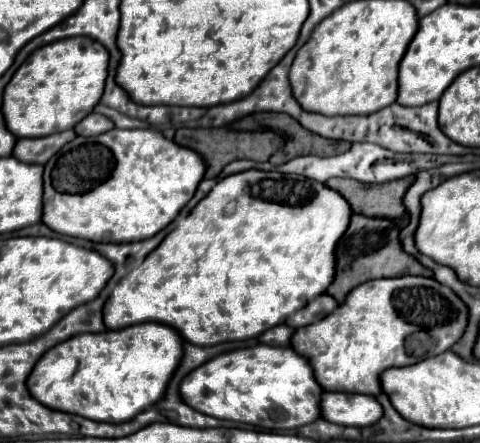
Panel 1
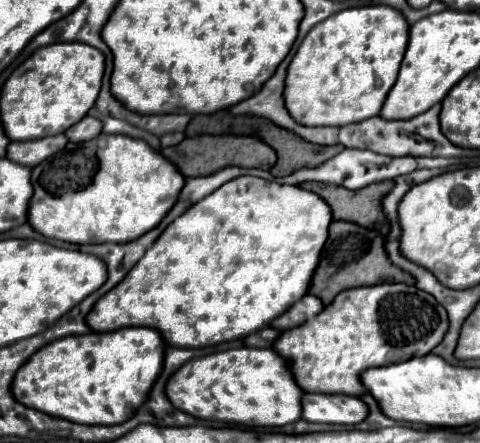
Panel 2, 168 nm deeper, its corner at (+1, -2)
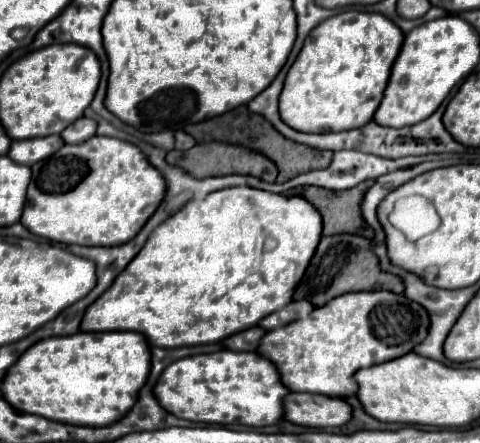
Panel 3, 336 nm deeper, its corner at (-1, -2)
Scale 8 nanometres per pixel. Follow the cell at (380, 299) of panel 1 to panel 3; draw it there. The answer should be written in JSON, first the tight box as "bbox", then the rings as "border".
{"bbox":[256,291,428,397],"border":[[[390,291],[346,293],[316,309],[306,300],[292,300],[286,307],[294,309],[294,321],[268,331],[256,353],[276,365],[284,387],[292,392],[350,397],[356,393],[352,375],[358,369],[414,351],[428,333],[426,309]]]}

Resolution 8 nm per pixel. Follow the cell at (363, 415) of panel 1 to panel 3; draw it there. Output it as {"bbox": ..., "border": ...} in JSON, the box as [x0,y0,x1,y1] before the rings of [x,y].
{"bbox":[282,393,352,427],"border":[[[288,393],[282,401],[284,419],[304,427],[340,427],[350,421],[352,409],[342,399],[328,399],[326,395]]]}

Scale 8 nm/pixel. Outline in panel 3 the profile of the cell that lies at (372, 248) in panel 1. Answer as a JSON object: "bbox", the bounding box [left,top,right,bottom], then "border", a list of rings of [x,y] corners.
{"bbox":[294,235,402,307],"border":[[[332,235],[322,237],[320,245],[316,247],[314,257],[310,259],[310,265],[306,267],[306,273],[302,281],[296,287],[294,299],[306,299],[314,307],[322,307],[336,295],[352,293],[352,291],[376,291],[386,289],[392,293],[402,293],[402,281],[396,275],[384,273],[378,265],[376,255],[372,253],[370,241],[360,235]]]}

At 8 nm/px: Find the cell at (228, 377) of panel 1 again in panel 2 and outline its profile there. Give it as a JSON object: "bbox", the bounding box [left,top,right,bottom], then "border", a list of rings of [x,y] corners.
{"bbox":[170,349,302,427],"border":[[[228,349],[188,361],[170,377],[170,403],[198,419],[236,423],[246,427],[282,427],[302,419],[302,389],[294,383],[286,361],[274,349]]]}

